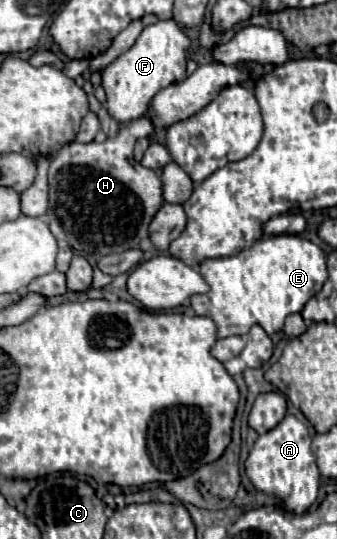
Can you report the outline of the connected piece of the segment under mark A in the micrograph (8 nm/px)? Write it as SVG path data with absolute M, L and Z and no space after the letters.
M287 414L273 430L261 434L249 450L245 460L245 474L257 490L283 500L287 510L295 514L307 512L319 490L319 470L311 452L311 436L307 426L293 414Z

